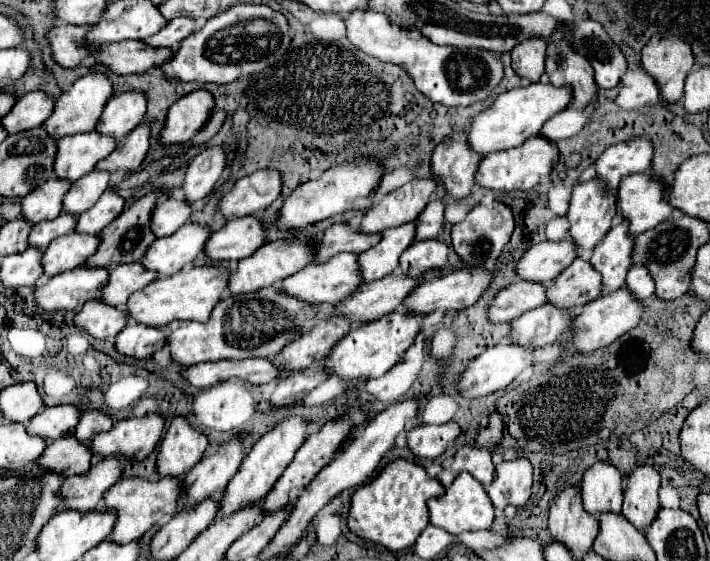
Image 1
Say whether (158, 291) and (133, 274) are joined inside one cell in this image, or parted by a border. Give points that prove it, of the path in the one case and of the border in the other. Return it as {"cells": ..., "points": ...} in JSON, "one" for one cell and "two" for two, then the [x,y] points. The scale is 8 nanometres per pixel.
{"cells":"two","points":[[125,308],[128,299],[134,293],[142,291],[142,289],[145,289],[150,283],[159,278]]}

